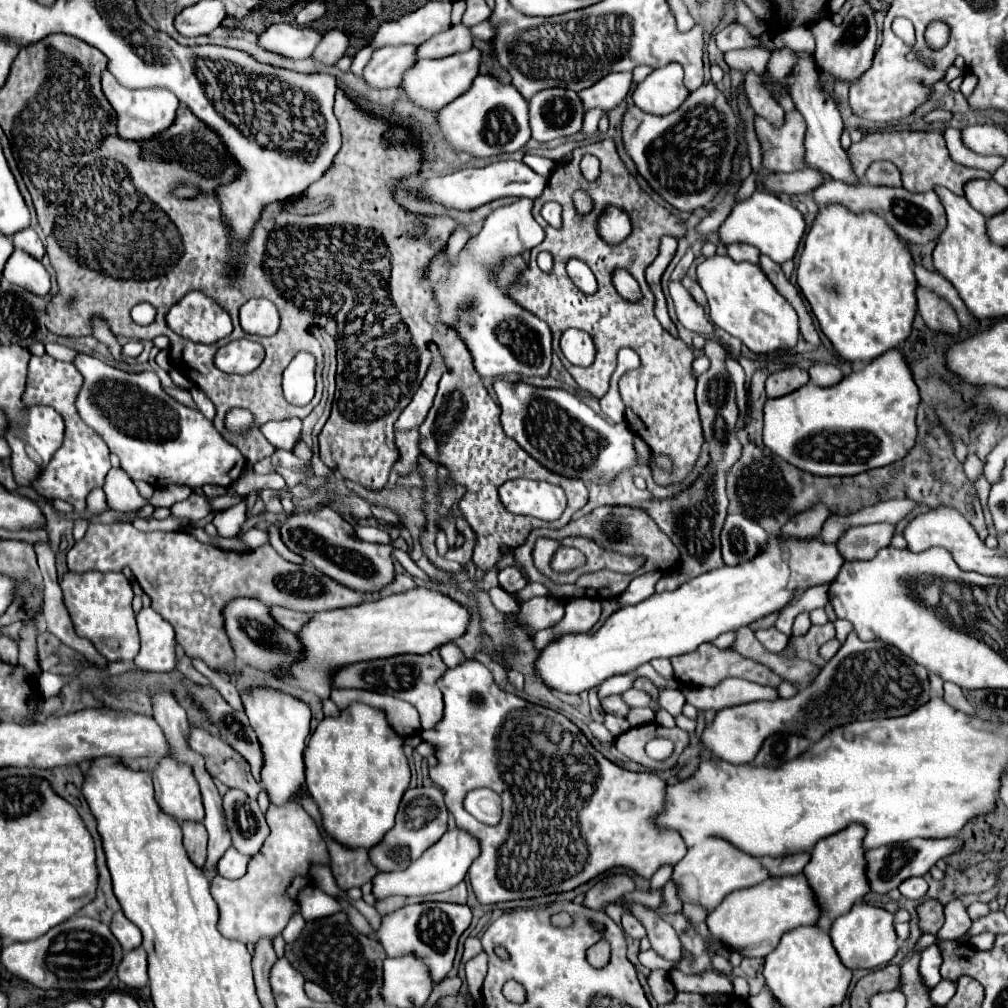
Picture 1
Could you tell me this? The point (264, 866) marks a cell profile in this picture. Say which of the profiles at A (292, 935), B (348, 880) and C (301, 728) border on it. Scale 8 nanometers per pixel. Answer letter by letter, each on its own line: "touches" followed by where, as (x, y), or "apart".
A: touches (287, 923)
B: touches (327, 846)
C: touches (285, 801)

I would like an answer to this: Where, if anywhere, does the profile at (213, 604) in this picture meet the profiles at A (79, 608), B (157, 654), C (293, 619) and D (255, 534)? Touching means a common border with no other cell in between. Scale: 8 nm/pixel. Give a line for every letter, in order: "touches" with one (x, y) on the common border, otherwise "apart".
A: touches (94, 570)
B: touches (167, 621)
C: touches (291, 609)
D: touches (261, 546)

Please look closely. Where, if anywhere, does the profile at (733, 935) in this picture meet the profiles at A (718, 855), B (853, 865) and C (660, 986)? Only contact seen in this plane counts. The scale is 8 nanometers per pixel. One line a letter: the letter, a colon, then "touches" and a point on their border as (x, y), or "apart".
A: touches (737, 890)
B: touches (815, 896)
C: apart

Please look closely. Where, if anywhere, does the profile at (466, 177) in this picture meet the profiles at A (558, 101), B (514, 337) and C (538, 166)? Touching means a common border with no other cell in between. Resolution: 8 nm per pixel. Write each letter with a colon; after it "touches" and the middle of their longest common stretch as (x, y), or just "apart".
A: apart
B: touches (526, 197)
C: touches (533, 170)

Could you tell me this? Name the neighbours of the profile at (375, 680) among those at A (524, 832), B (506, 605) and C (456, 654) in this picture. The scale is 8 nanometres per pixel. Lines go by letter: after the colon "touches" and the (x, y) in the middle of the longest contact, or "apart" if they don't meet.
A: touches (443, 701)
B: apart
C: touches (442, 659)

